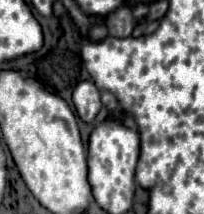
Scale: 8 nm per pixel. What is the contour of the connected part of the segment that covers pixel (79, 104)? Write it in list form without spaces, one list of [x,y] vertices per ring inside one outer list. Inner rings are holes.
[[[91,80],[81,82],[73,92],[73,104],[83,122],[93,122],[93,118],[97,116],[97,112],[101,108],[101,98],[99,98],[97,86]]]

